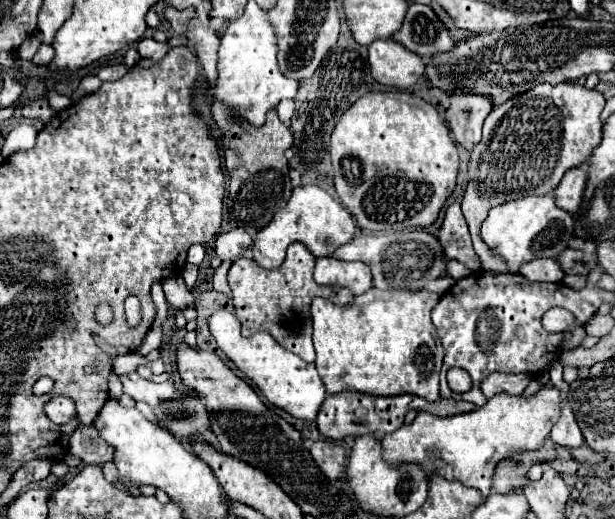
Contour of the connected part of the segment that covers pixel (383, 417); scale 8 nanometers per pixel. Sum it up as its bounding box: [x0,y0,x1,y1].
[317,391,475,441]

